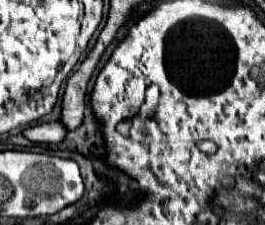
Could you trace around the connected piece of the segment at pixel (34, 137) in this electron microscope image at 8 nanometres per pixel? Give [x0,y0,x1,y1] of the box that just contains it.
[23,121,67,143]

